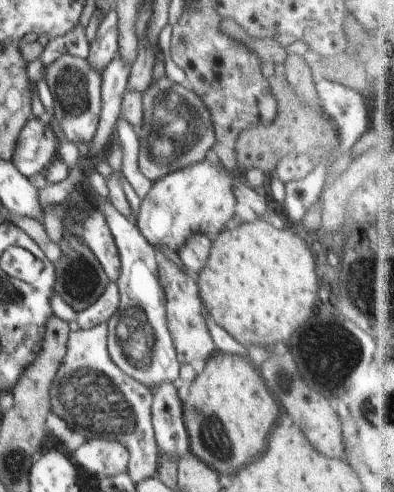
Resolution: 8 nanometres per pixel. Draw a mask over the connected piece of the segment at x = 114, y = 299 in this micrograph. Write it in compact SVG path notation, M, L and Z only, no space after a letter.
M109 281L106 291L102 293L102 297L94 305L90 305L88 309L79 311L75 321L78 323L80 330L90 329L101 323L107 324L118 311L118 307L120 307L118 283L117 281Z

